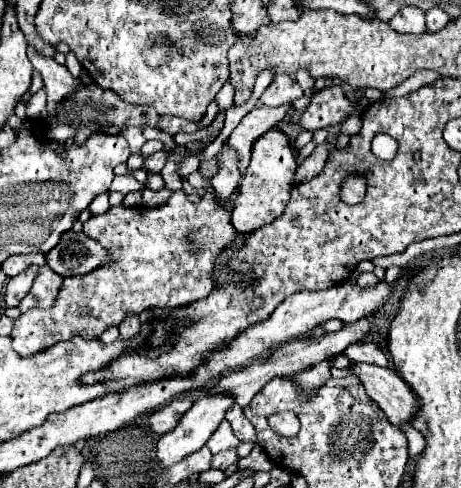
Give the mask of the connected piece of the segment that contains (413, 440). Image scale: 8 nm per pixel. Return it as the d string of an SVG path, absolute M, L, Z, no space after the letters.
M410 424L406 427L403 425L402 432L404 432L406 438L408 438L408 454L410 454L410 458L416 458L418 454L422 454L422 450L426 448L426 440L424 440L422 432L418 432L418 430L412 428Z

